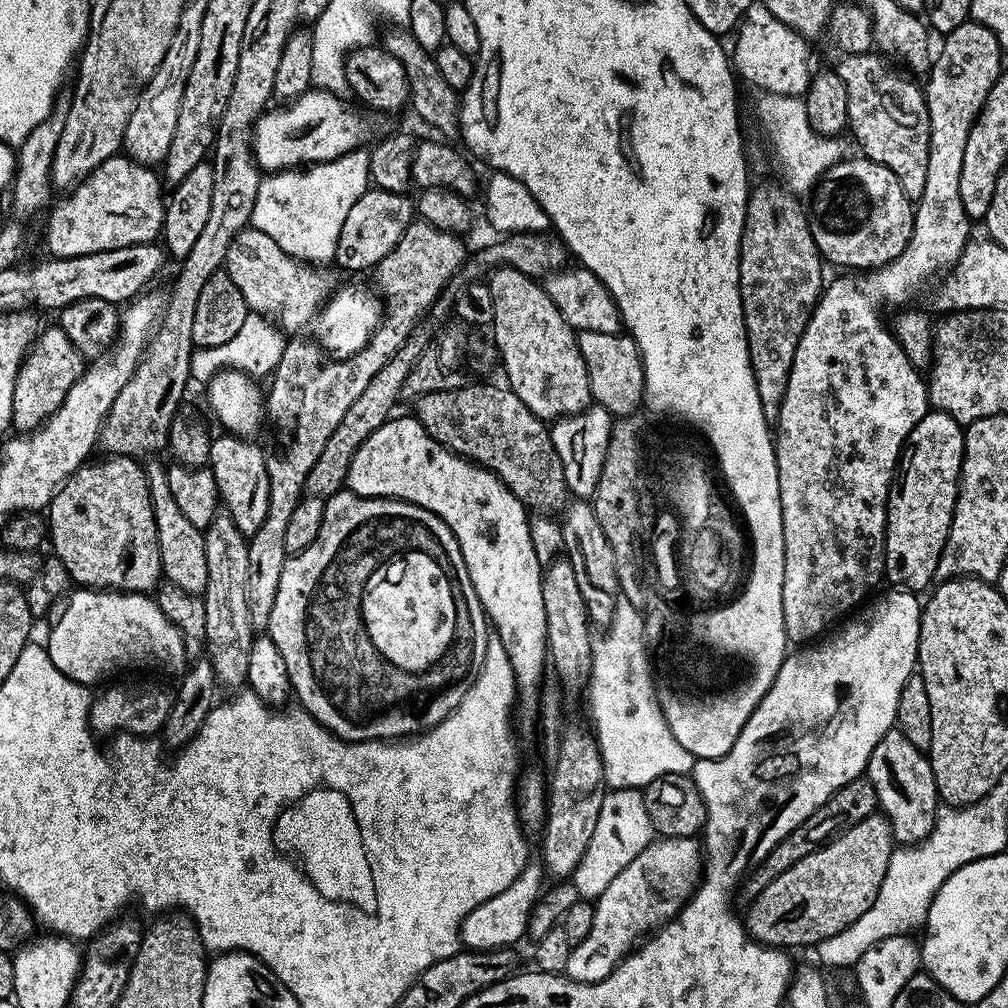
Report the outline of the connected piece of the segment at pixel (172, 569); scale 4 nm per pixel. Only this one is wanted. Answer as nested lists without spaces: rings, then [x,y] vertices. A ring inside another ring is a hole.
[[[156,458],[149,459],[148,462],[149,464],[146,464],[148,489],[154,510],[163,579],[184,591],[203,594],[208,581],[204,533],[194,526],[194,522],[186,519],[186,514],[182,514],[182,510],[178,510],[178,502],[174,502],[174,494],[170,494],[170,482],[166,482],[165,465],[163,463],[160,465]]]

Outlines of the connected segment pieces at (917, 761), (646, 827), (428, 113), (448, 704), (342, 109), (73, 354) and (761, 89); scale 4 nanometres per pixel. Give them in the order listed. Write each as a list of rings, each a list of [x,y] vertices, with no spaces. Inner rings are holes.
[[[893,726],[868,759],[866,778],[874,786],[879,811],[888,819],[892,839],[897,845],[911,846],[924,840],[936,821],[938,797],[932,761],[918,747],[906,742],[906,734]]]
[[[639,788],[609,789],[603,798],[593,837],[570,877],[579,897],[595,901],[602,891],[656,838],[646,811],[644,793]]]
[[[392,26],[389,29],[384,40],[382,36],[382,46],[387,52],[394,54],[394,58],[398,58],[398,62],[402,62],[402,70],[406,70],[410,108],[413,108],[430,127],[437,128],[441,132],[437,132],[441,137],[459,137],[461,97],[443,80],[442,73],[438,70],[435,55],[422,50],[422,46],[418,46],[414,34],[408,31],[407,27]]]
[[[341,490],[324,501],[322,530],[318,530],[318,538],[314,538],[314,542],[306,546],[306,550],[289,555],[284,561],[284,569],[278,582],[278,596],[274,598],[274,610],[270,610],[266,632],[271,636],[274,646],[278,646],[282,662],[286,662],[292,692],[300,699],[299,707],[303,711],[311,714],[322,727],[342,740],[392,742],[397,738],[412,738],[421,732],[427,732],[435,724],[445,720],[456,709],[458,702],[462,702],[486,658],[490,624],[470,582],[460,543],[456,541],[446,522],[442,522],[442,518],[416,504],[409,504],[406,500],[359,496]],[[420,526],[434,530],[448,554],[454,556],[454,568],[458,570],[458,580],[464,586],[462,590],[466,592],[466,602],[472,616],[472,624],[458,624],[458,646],[444,662],[444,668],[440,668],[440,676],[432,674],[432,678],[412,678],[410,674],[392,668],[390,664],[386,664],[384,658],[380,658],[382,650],[414,650],[418,636],[418,622],[414,620],[416,614],[422,614],[422,618],[426,616],[424,602],[430,592],[428,584],[436,582],[430,580],[430,576],[438,578],[438,570],[452,570],[448,562],[444,566],[440,558],[436,558],[426,548],[402,546],[402,542],[400,546],[390,546],[390,540],[404,540],[404,534],[418,534]]]
[[[313,87],[297,96],[295,100],[283,106],[276,106],[280,108],[269,107],[257,118],[256,126],[252,130],[252,154],[257,164],[265,173],[275,174],[285,170],[296,170],[301,166],[325,164],[328,160],[336,160],[348,152],[357,151],[361,147],[360,139],[368,132],[368,124],[360,117],[361,109],[355,103],[347,104],[344,99],[343,95]]]
[[[58,326],[47,328],[45,327],[32,341],[32,347],[25,353],[24,360],[21,361],[18,370],[18,378],[14,382],[12,428],[20,434],[33,432],[56,410],[58,400],[54,385],[48,384],[44,389],[31,388],[31,384],[43,382],[44,376],[40,372],[72,372],[71,375],[77,377],[84,373],[86,367],[85,357],[80,355],[80,351],[74,346],[74,342],[70,342],[70,338],[66,338],[62,329]]]
[[[753,2],[746,13],[748,28],[739,29],[740,37],[736,40],[736,53],[730,56],[730,64],[735,75],[741,81],[753,84],[760,94],[778,94],[779,96],[803,97],[808,91],[808,44],[805,37],[800,36],[786,22],[774,18],[770,10],[766,10],[763,2]]]

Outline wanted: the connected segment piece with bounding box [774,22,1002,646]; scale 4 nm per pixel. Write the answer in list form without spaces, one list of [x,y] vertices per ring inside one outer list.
[[[969,22],[958,26],[958,30],[947,33],[943,37],[944,45],[940,53],[935,53],[930,64],[930,71],[926,79],[928,84],[923,85],[924,101],[928,107],[930,118],[930,162],[926,166],[926,190],[922,190],[922,198],[915,201],[914,215],[912,218],[912,237],[902,250],[902,254],[882,268],[874,268],[863,274],[840,274],[837,280],[829,279],[826,287],[821,291],[820,301],[812,309],[812,317],[808,320],[806,330],[798,342],[798,350],[794,350],[794,362],[788,369],[788,381],[784,397],[780,403],[780,413],[774,421],[774,443],[776,445],[776,465],[778,466],[778,490],[780,491],[780,505],[782,506],[782,530],[784,531],[784,573],[782,574],[782,618],[784,629],[789,641],[796,646],[804,646],[815,641],[825,631],[827,624],[835,625],[845,614],[851,613],[865,599],[864,595],[875,586],[884,576],[884,531],[888,525],[888,488],[892,485],[893,475],[898,467],[900,453],[904,451],[905,443],[914,430],[916,423],[930,410],[928,402],[928,385],[925,377],[906,358],[902,346],[898,346],[896,337],[892,335],[886,320],[880,317],[880,307],[883,304],[896,304],[904,306],[908,300],[935,272],[943,273],[951,269],[961,253],[965,244],[969,243],[968,227],[970,221],[968,215],[962,210],[962,198],[958,195],[958,178],[962,174],[962,153],[966,150],[966,138],[970,134],[973,122],[984,108],[986,98],[994,86],[994,82],[1002,71],[1000,55],[1002,49],[996,35],[986,26],[975,22]]]

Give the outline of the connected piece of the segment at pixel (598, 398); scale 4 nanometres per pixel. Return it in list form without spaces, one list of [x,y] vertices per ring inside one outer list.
[[[586,330],[577,335],[576,341],[586,362],[592,400],[607,408],[613,417],[633,415],[644,399],[644,367],[638,346],[631,336],[620,332],[602,334],[598,330]]]

